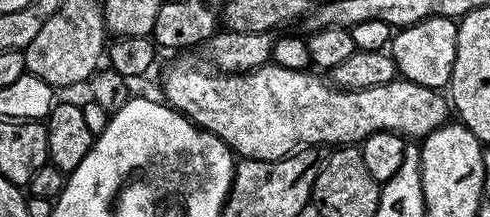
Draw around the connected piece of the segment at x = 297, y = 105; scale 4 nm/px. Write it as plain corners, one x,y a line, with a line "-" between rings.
186,63
168,68
162,79
165,102
175,111
181,111
190,122
197,123
203,131
211,131
223,139
242,159
283,159
303,145
358,145
377,131
394,131
407,140
421,141
436,128
443,127
452,115
451,104
441,90
416,85
401,77
395,77
388,85
376,85
372,89
343,91
324,81
321,74
310,75
309,70
297,71
267,65
241,73
210,71
189,67

